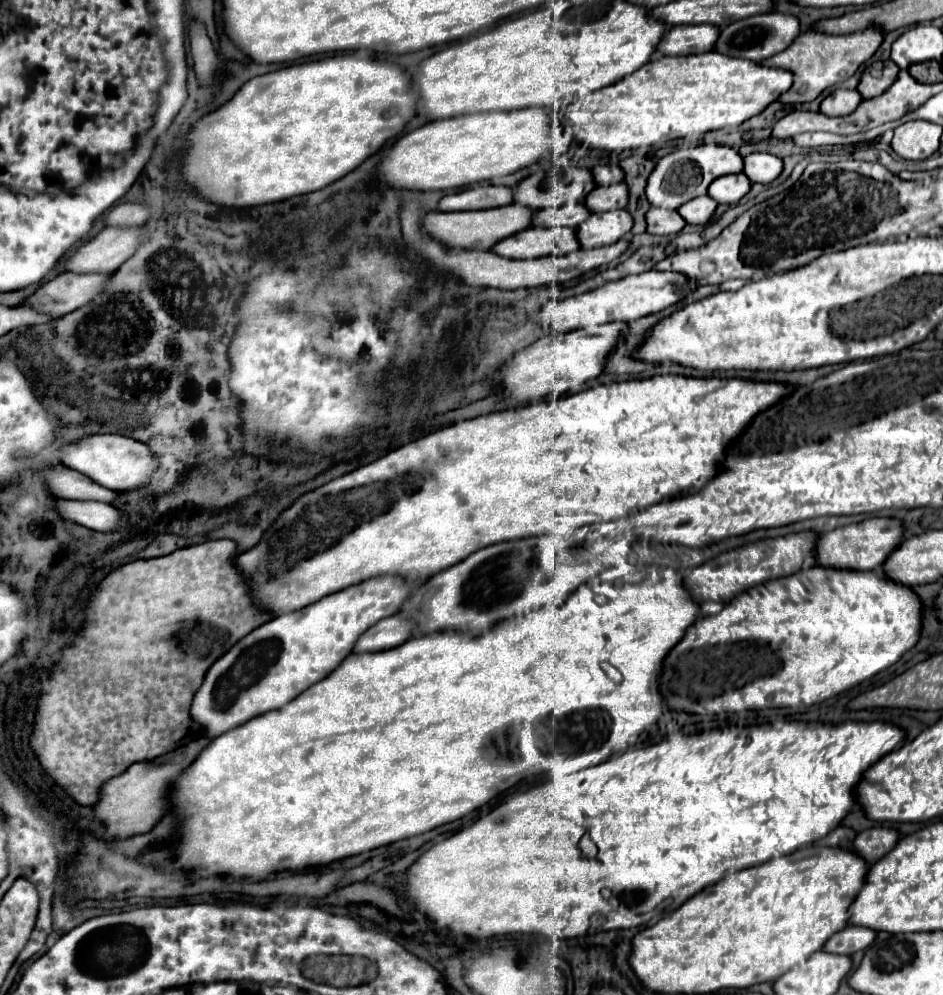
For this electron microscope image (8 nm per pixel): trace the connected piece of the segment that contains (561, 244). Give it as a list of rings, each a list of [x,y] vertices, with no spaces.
[[[532,226],[520,234],[514,234],[512,238],[504,238],[492,248],[496,254],[504,254],[506,258],[542,258],[576,252],[580,250],[580,242],[574,228]]]

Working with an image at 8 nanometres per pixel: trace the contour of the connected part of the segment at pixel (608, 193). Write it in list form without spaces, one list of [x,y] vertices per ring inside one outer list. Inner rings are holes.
[[[624,182],[610,186],[596,186],[586,198],[586,206],[592,212],[608,212],[628,206],[628,186]]]

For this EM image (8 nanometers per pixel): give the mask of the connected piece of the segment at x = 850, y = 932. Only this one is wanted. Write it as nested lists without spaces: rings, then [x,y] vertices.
[[[852,924],[836,934],[836,938],[832,938],[832,942],[828,942],[828,946],[824,948],[832,950],[832,954],[854,954],[858,950],[866,950],[876,940],[876,936],[876,930]]]

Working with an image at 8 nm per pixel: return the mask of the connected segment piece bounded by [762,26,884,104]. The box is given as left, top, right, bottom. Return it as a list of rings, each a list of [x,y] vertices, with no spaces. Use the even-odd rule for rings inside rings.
[[[870,26],[866,30],[858,30],[856,34],[844,34],[844,36],[832,36],[818,30],[806,30],[796,38],[796,42],[788,50],[764,60],[762,64],[788,68],[790,72],[794,72],[794,84],[786,92],[786,96],[780,100],[784,104],[800,104],[800,102],[810,102],[818,98],[824,90],[854,76],[854,72],[866,60],[874,56],[874,52],[880,48],[882,42],[884,42],[884,32],[880,26]]]

